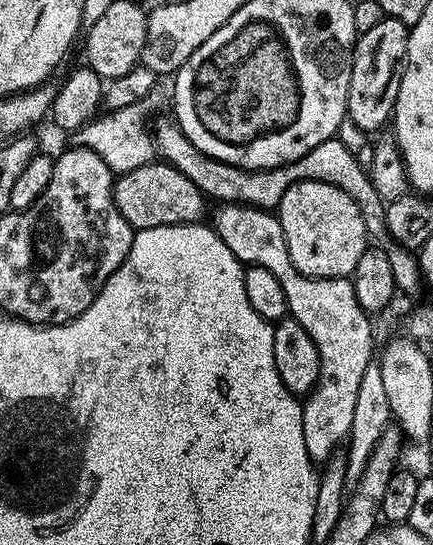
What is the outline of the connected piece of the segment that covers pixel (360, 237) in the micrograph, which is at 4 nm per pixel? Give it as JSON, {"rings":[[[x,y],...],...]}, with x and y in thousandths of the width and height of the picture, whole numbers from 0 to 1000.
{"rings":[[[684,334],[654,352],[654,367],[635,387],[672,462],[672,484],[695,503],[725,514],[806,510],[829,470],[848,455],[848,431],[829,374],[792,352],[744,334]]]}

